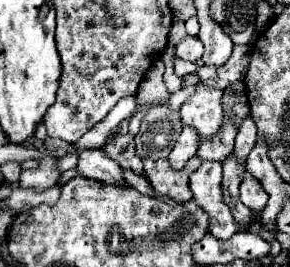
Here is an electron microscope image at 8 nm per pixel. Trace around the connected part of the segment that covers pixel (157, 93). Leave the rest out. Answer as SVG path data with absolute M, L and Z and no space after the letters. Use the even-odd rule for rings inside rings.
M157 61L151 71L143 77L143 83L139 85L139 91L137 91L137 97L139 97L139 103L137 103L137 109L145 103L151 103L151 101L165 101L169 91L165 89L163 85L163 71L165 71L165 65L163 61Z

